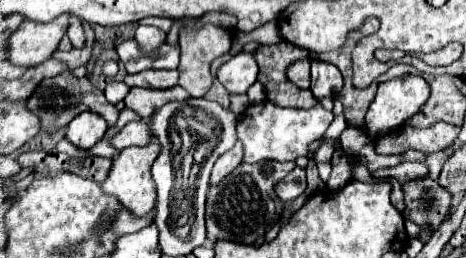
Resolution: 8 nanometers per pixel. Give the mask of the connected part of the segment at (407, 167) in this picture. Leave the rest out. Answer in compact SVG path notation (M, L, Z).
M402 162L402 164L398 164L396 168L382 168L382 170L376 170L376 172L372 172L376 178L378 176L392 176L392 178L396 178L398 182L408 182L408 180L412 180L412 178L422 178L422 176L426 176L428 174L428 168L424 166L424 164L420 164L420 162Z

